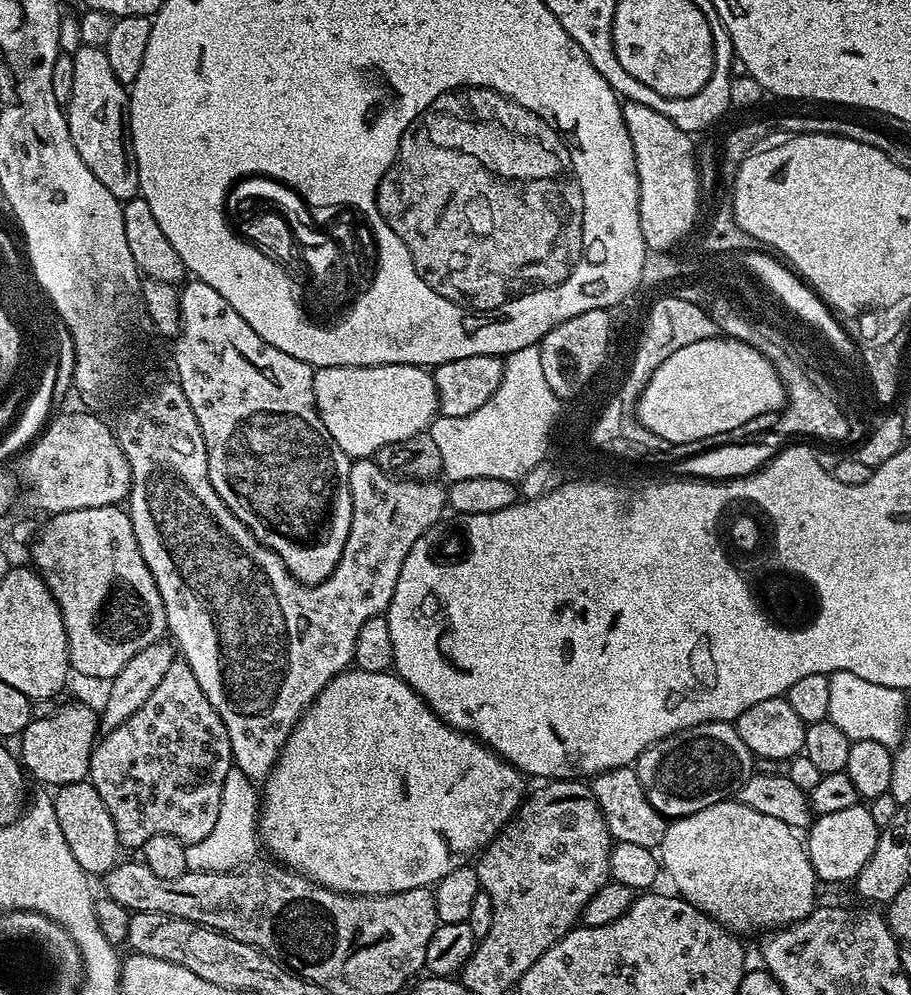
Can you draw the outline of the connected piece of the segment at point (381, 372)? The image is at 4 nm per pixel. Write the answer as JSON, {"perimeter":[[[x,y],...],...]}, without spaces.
{"perimeter":[[[418,364],[330,366],[315,369],[312,377],[322,426],[350,458],[372,458],[384,446],[428,432],[439,411],[432,372]]]}

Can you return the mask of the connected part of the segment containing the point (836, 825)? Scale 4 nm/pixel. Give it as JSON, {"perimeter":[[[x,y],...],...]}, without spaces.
{"perimeter":[[[860,802],[846,810],[837,810],[834,814],[816,816],[806,832],[806,847],[817,881],[824,883],[825,880],[828,884],[855,881],[862,866],[870,862],[881,831],[868,807]]]}

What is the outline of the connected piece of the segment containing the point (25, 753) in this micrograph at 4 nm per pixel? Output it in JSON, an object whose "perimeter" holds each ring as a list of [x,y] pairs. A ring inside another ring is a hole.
{"perimeter":[[[84,704],[57,707],[50,718],[32,720],[18,737],[18,759],[27,775],[44,784],[59,786],[85,779],[92,750],[98,743],[98,712]]]}

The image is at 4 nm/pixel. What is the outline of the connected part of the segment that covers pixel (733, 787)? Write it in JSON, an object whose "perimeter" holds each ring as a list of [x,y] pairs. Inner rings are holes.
{"perimeter":[[[708,720],[705,724],[690,726],[686,730],[662,738],[650,745],[634,765],[638,774],[638,782],[642,782],[642,790],[646,790],[646,798],[654,810],[661,812],[666,818],[689,816],[698,810],[706,810],[706,806],[714,806],[718,802],[735,797],[740,787],[753,776],[752,752],[738,738],[735,723],[726,720]]]}

